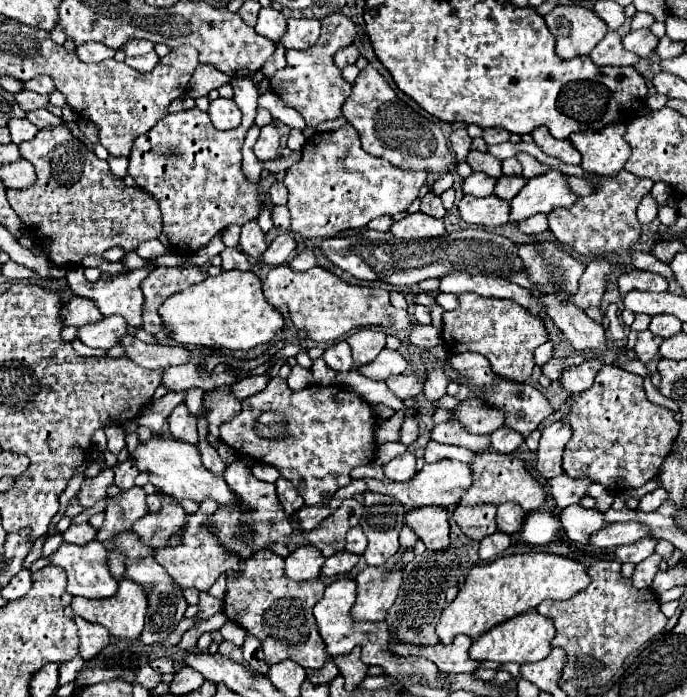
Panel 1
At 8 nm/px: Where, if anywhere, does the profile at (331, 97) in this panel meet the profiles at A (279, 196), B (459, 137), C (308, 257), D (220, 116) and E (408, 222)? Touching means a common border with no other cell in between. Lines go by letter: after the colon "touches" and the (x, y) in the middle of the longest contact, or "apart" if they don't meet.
A: apart
B: apart
C: apart
D: apart
E: apart

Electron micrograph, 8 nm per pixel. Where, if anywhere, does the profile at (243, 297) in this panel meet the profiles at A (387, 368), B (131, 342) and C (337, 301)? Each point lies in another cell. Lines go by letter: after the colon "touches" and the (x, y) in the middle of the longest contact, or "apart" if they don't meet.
A: apart
B: touches (183, 345)
C: touches (266, 298)

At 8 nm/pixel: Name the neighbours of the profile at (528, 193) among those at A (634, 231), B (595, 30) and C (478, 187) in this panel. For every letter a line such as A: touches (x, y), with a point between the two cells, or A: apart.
A: touches (562, 206)
B: apart
C: apart

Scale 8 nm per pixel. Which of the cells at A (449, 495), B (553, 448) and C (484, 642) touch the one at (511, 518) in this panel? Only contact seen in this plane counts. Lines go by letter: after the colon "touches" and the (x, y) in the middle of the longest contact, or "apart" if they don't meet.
A: apart
B: apart
C: apart

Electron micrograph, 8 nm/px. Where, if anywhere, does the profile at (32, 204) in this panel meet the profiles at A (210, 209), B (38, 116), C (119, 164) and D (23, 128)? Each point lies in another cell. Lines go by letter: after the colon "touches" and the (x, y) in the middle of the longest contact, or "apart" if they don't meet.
A: touches (157, 202)
B: touches (49, 125)
C: touches (112, 171)
D: touches (29, 139)

